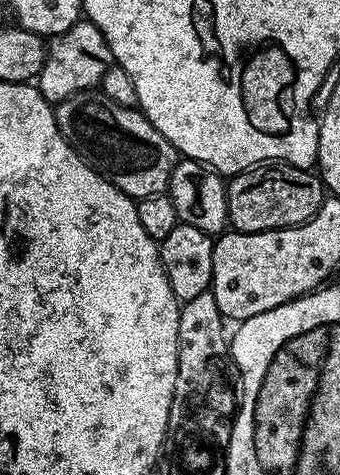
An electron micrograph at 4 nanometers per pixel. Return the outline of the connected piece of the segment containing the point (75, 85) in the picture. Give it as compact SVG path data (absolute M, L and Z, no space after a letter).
M79 20L67 32L54 34L48 39L45 47L45 63L35 79L35 85L42 96L51 104L62 102L73 94L82 94L85 90L100 87L103 72L113 62L113 54L109 51L103 32L94 22Z

